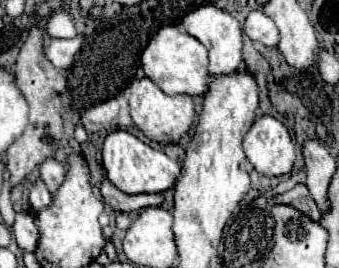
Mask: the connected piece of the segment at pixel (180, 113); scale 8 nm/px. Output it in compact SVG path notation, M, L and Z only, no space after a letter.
M148 77L144 79L136 79L130 85L132 93L130 93L130 115L136 123L136 127L150 139L156 141L160 145L168 145L168 143L178 143L178 139L182 135L186 135L192 127L194 121L194 103L190 95L166 95L154 81L150 81Z

